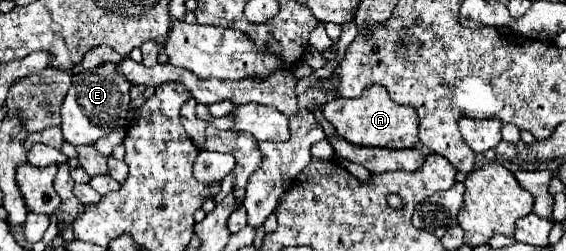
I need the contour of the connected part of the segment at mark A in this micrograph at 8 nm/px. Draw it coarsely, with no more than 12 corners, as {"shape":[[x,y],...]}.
{"shape":[[383,86],[323,104],[357,146],[413,148],[417,112]]}

